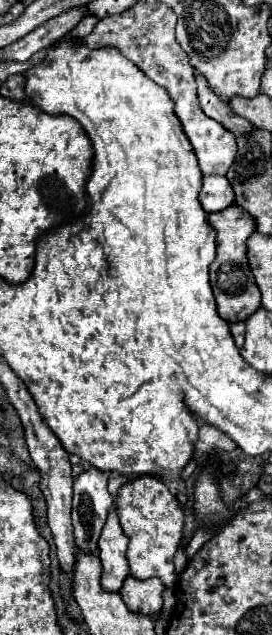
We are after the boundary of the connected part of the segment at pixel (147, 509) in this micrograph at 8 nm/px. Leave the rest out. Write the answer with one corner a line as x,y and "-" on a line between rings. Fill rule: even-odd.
137,476
125,482
117,494
117,516
123,532
129,536
127,560
131,574
139,580
159,578
167,588
175,586
173,556
183,538
183,510
177,498
155,476

